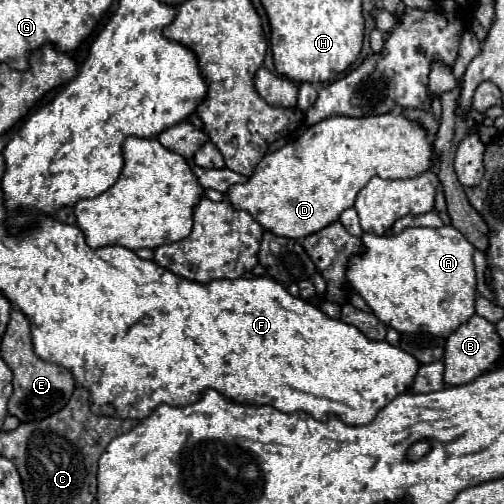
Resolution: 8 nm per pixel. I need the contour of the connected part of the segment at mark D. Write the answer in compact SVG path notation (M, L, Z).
M383 114L383 116L367 116L367 118L349 118L349 116L331 116L315 126L309 126L305 134L301 134L295 142L285 144L283 148L265 154L265 158L257 164L257 170L249 176L247 182L235 184L227 190L225 200L235 210L247 210L255 222L263 226L263 230L283 236L283 238L305 238L313 232L323 230L331 222L339 220L345 208L355 204L357 192L373 178L399 180L413 178L435 162L433 146L427 140L425 130L407 120L405 116Z

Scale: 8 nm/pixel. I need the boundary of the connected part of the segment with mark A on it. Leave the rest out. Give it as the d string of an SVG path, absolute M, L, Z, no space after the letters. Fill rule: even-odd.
M451 224L443 228L405 228L403 232L389 236L365 232L361 236L361 244L365 244L363 252L353 254L347 262L347 282L359 292L371 312L389 328L395 328L403 334L423 330L447 338L451 332L457 330L457 326L465 324L475 314L475 248Z

